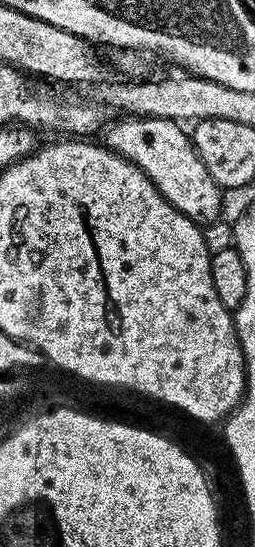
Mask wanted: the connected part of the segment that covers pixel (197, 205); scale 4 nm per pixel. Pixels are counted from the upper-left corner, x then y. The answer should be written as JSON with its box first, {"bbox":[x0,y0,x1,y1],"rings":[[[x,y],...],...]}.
{"bbox":[105,116,223,226],"rings":[[[144,116],[141,118],[122,118],[114,125],[111,123],[105,129],[105,147],[111,148],[114,152],[119,152],[126,160],[130,160],[188,218],[192,218],[199,226],[207,226],[222,212],[223,189],[218,187],[218,183],[208,174],[208,166],[200,162],[200,158],[194,149],[194,141],[188,135],[181,123],[176,120],[165,120],[155,116]]]}

